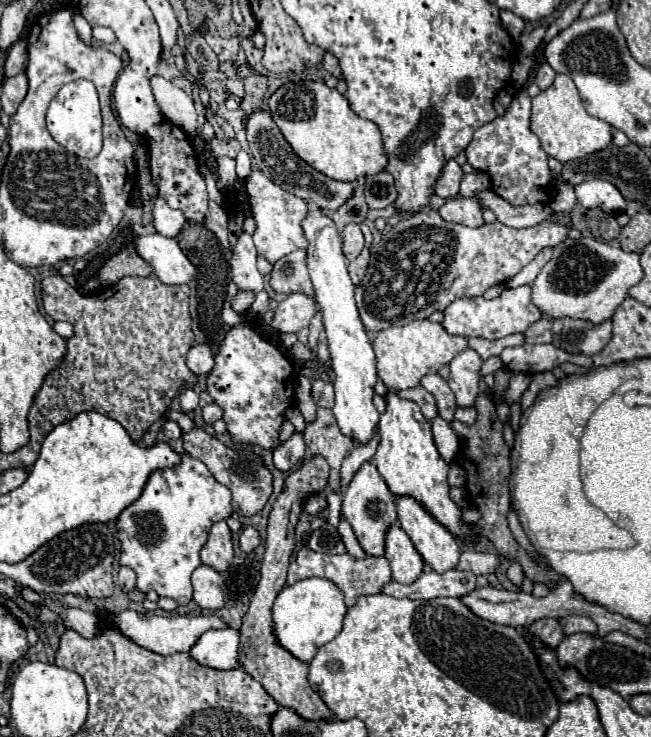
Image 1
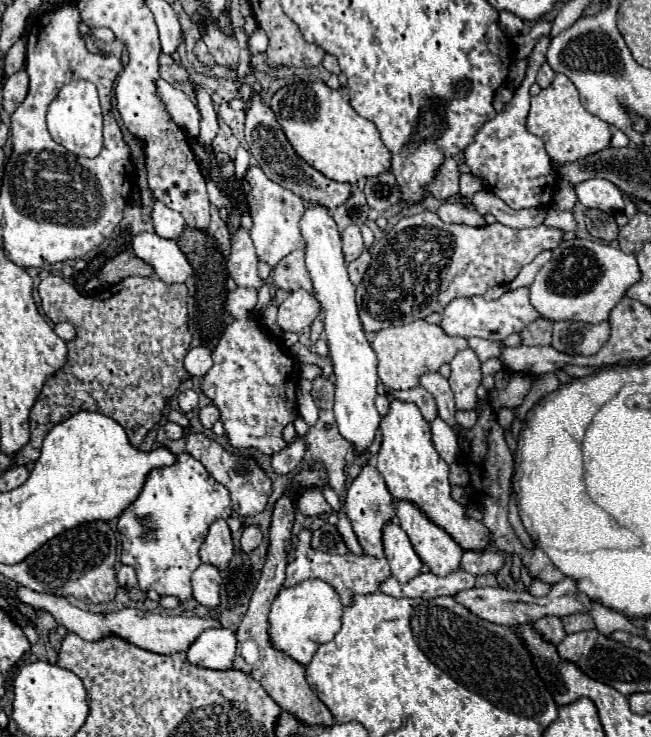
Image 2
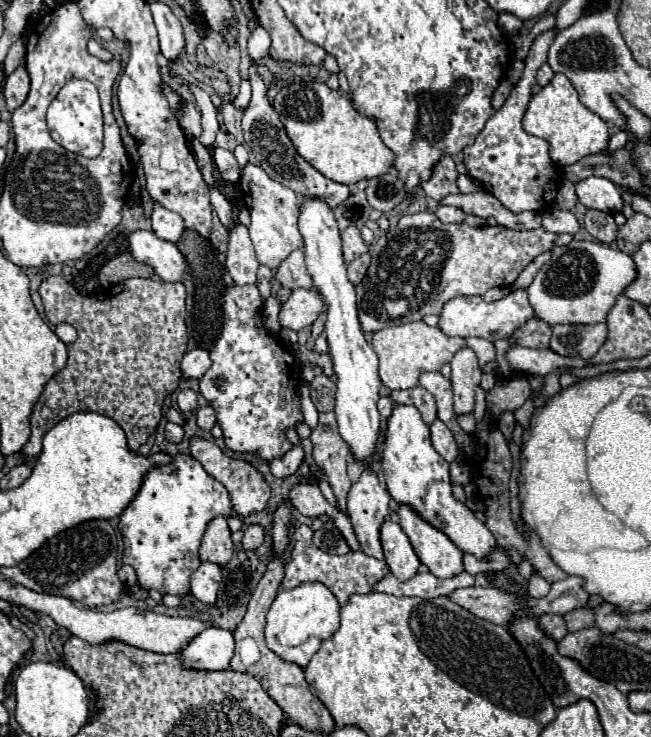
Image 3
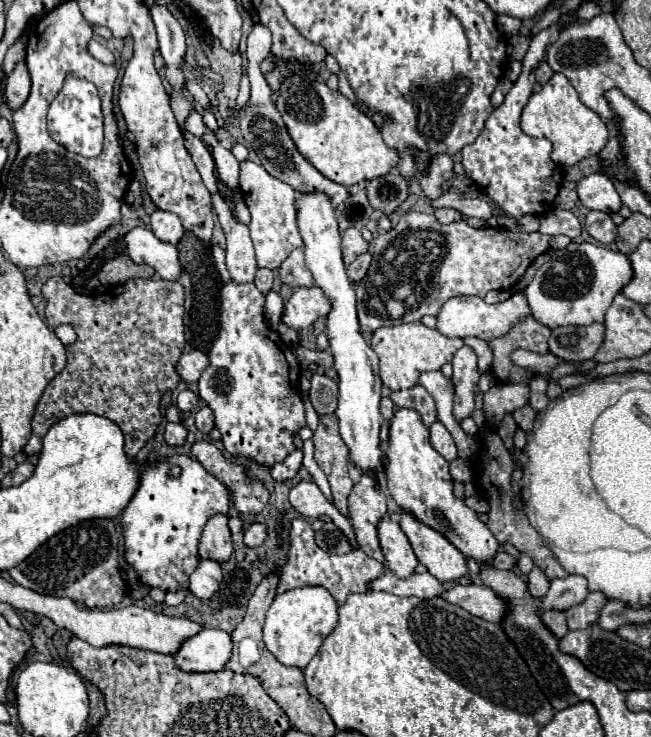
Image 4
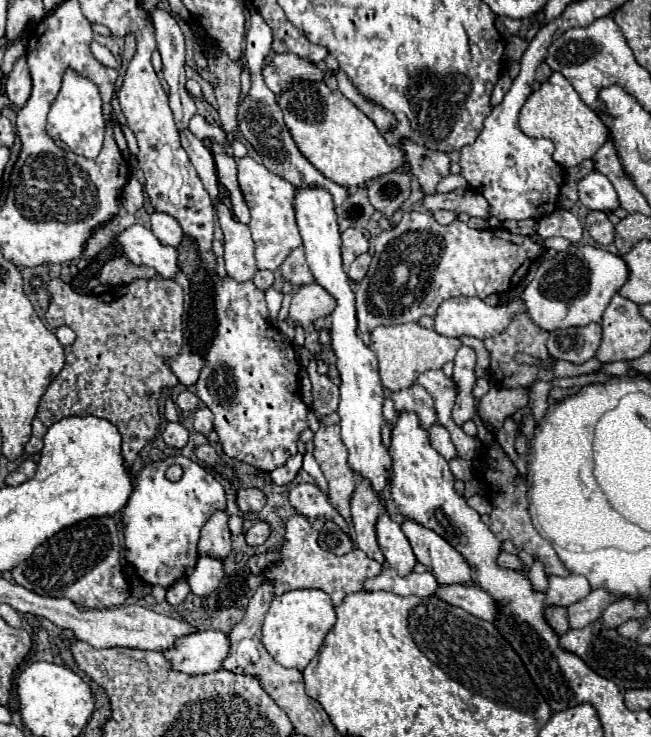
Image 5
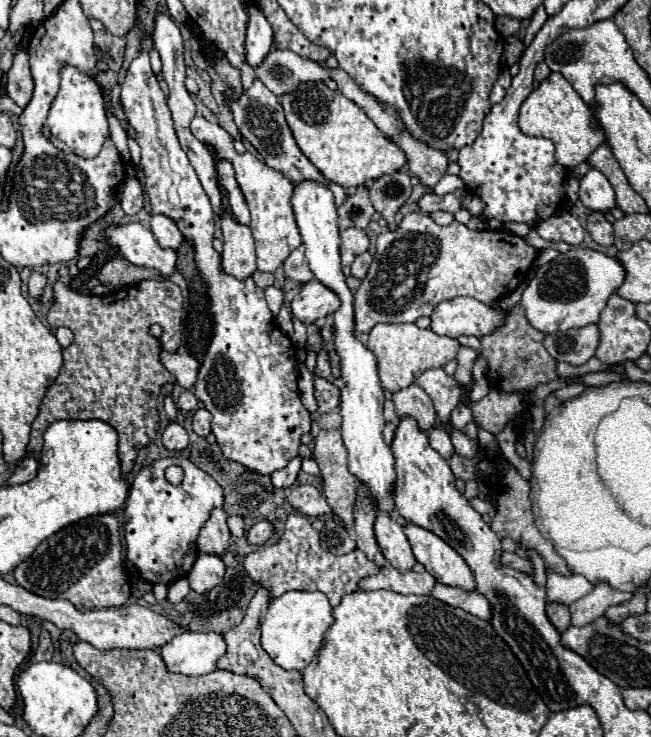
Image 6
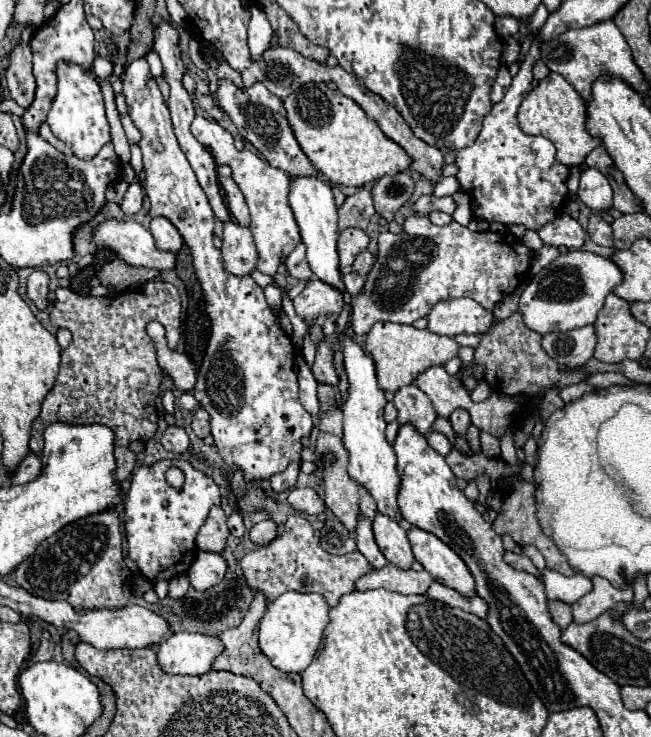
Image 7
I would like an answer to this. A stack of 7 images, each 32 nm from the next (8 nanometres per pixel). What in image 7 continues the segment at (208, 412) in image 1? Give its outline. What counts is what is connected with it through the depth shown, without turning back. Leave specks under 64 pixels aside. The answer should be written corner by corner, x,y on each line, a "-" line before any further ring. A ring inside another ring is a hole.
198,408
196,412
194,412
194,422
192,422
192,430
194,430
194,434
198,436
198,438
206,438
208,434
210,434
210,416
208,416
208,412
206,410
202,410
202,408

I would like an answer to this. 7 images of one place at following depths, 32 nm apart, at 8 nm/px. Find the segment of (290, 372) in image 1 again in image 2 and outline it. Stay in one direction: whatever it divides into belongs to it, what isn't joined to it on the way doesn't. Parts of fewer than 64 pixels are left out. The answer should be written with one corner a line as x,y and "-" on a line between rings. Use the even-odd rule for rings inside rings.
236,288
226,296
226,312
232,316
232,322
226,326
222,338
218,340
216,348
212,350
214,366
206,372
202,380
202,392
206,398
220,410
220,422
224,424
224,432
228,436
228,444
232,448
256,448
264,456
274,456
280,448
286,448
286,440
282,432
288,424
294,424
298,418
298,404
296,404
296,388
298,388
298,372
294,368
294,360
286,354
276,340
272,340
258,324
254,314
254,306
258,302
256,288

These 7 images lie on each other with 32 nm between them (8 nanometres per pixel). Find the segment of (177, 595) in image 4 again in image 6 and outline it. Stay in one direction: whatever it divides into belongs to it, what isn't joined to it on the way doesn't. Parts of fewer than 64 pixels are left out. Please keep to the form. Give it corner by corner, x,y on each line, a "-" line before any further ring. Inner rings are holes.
182,576
182,578
176,578
174,582
170,582
170,588
168,588
168,600
170,602
180,602
190,590
190,584
188,580

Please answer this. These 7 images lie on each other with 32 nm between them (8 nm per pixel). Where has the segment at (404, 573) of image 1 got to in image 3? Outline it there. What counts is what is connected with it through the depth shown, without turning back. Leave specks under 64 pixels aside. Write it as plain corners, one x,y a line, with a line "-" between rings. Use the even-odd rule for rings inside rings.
390,518
384,520
384,524
380,526
380,542
382,542
386,564
390,572
398,580
412,578
420,566
420,560
414,554
412,544
408,536
404,534
404,530
400,528
400,524
392,522

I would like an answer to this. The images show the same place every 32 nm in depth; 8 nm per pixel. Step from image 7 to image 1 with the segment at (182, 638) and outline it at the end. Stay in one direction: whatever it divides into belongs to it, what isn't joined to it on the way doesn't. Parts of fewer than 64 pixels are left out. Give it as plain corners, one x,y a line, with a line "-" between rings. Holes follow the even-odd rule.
232,628
208,630
200,636
200,640
190,648
192,660
216,670
236,668
238,662
238,632

